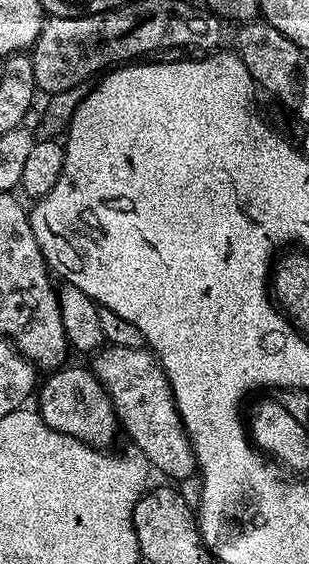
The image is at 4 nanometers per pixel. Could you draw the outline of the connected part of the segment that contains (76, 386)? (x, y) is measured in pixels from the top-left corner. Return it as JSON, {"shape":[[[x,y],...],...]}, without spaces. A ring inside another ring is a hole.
{"shape":[[[67,366],[64,370],[49,375],[47,383],[42,386],[43,383],[37,390],[37,413],[49,428],[62,434],[72,434],[73,437],[92,444],[103,444],[117,430],[117,411],[111,407],[111,396],[90,369]]]}

